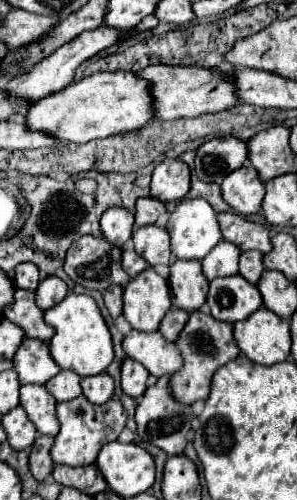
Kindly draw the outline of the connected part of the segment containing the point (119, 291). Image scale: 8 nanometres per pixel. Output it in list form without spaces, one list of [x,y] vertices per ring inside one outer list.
[[[111,285],[109,289],[103,291],[103,299],[105,299],[105,305],[107,305],[109,313],[113,317],[119,317],[121,309],[123,309],[123,287],[121,285]]]

